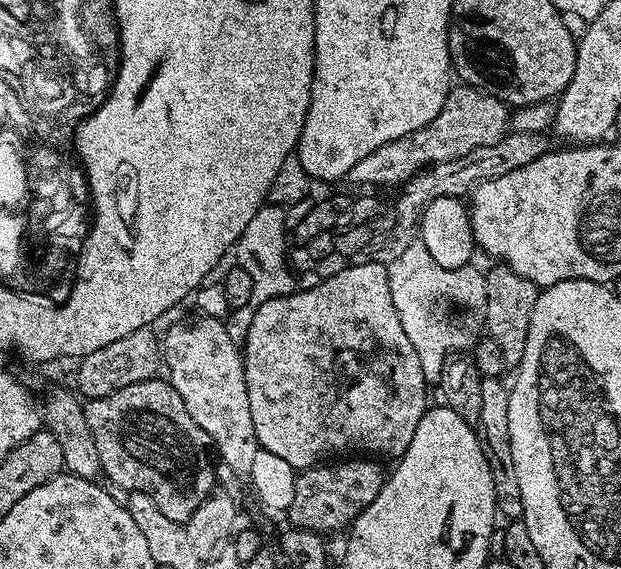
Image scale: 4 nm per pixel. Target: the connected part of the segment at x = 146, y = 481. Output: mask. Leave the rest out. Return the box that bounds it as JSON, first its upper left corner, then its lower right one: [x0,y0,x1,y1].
[84,378,217,524]

